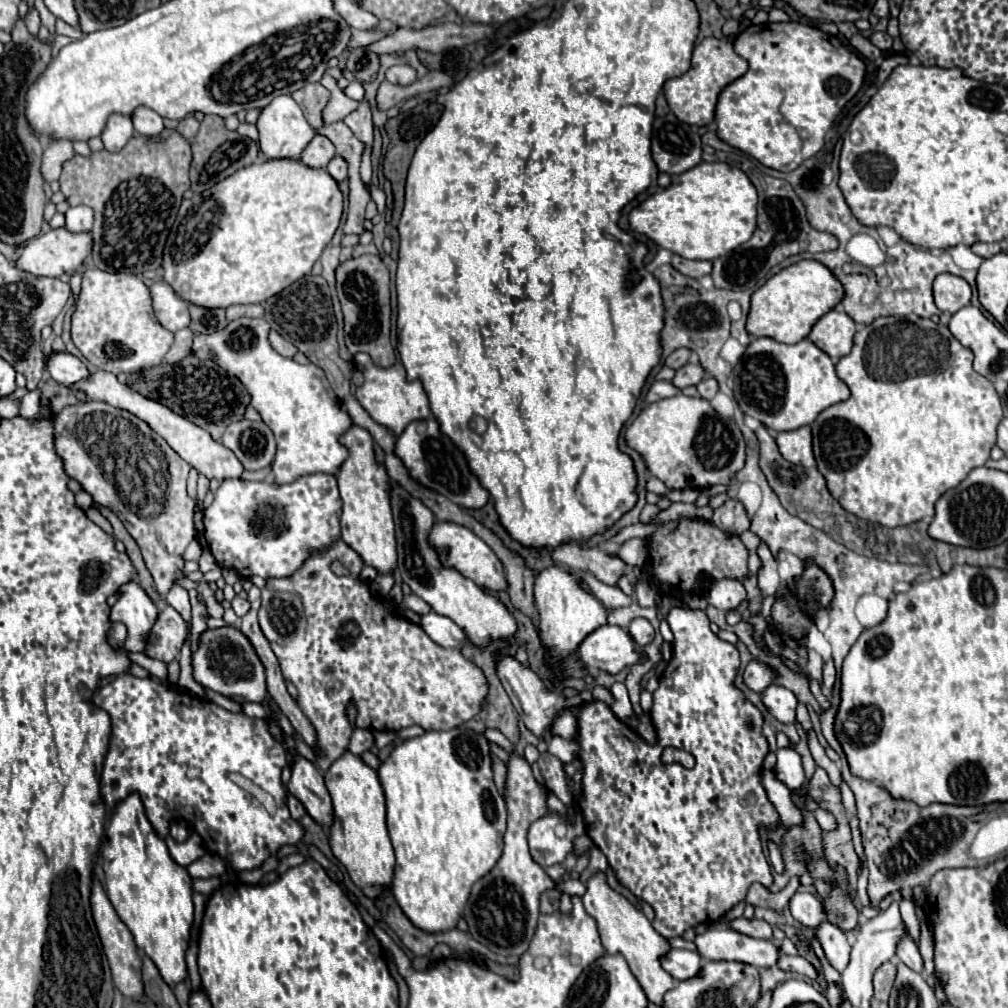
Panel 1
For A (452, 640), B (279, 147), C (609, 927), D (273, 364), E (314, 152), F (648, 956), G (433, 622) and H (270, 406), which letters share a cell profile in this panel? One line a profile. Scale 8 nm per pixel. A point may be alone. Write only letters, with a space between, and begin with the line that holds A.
A G
B
C F
D H
E

